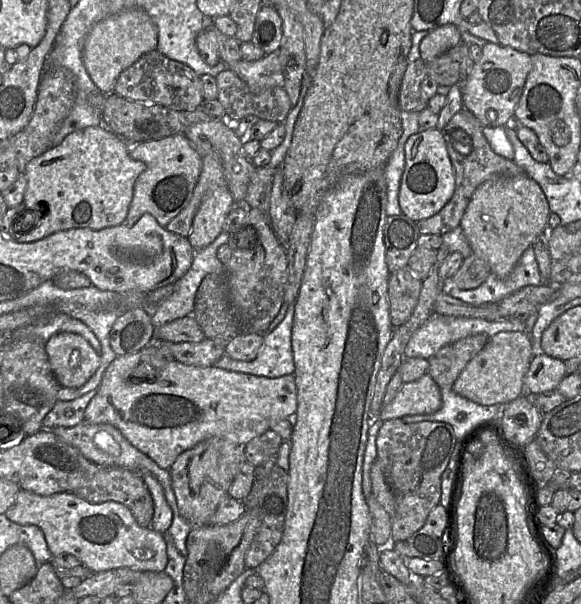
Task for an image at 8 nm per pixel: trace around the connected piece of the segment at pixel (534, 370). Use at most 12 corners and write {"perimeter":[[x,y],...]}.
{"perimeter":[[535,355],[524,377],[527,394],[557,390],[565,361]]}

